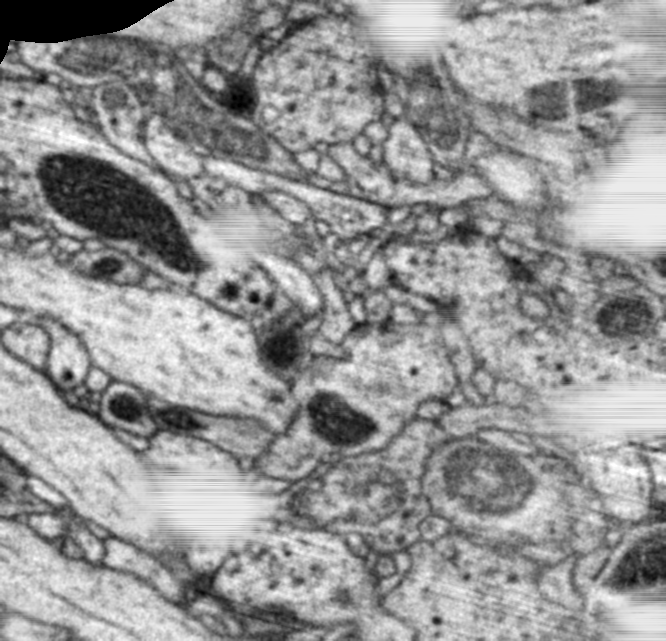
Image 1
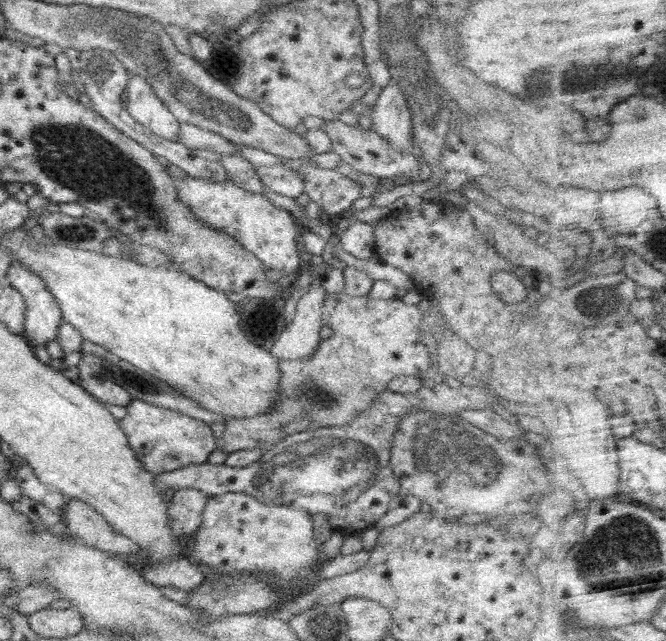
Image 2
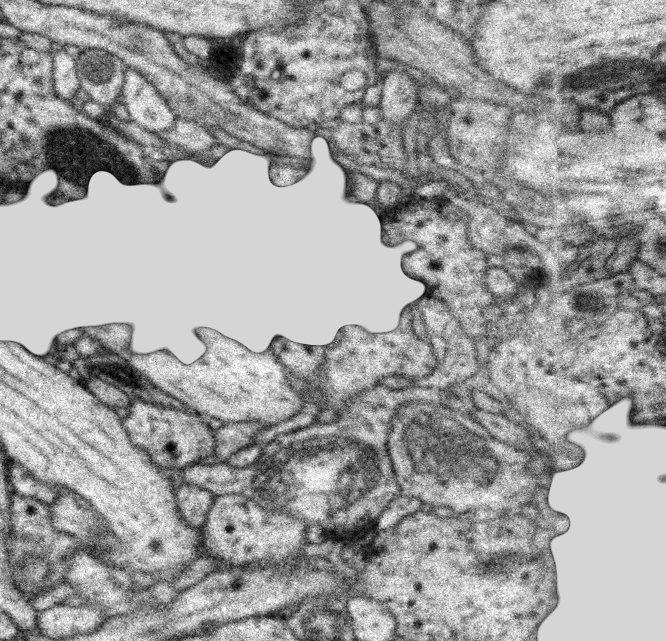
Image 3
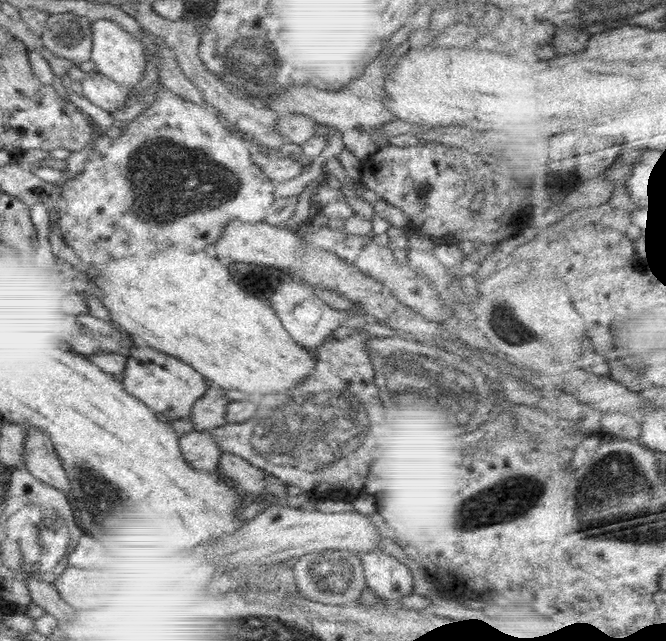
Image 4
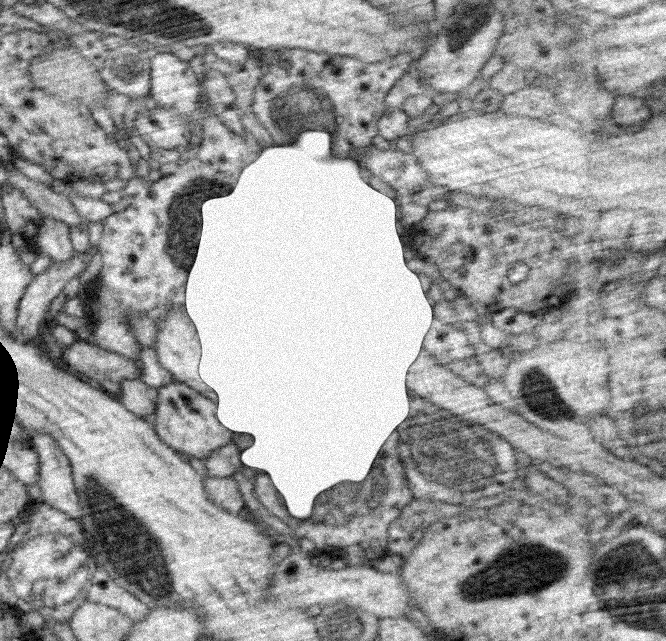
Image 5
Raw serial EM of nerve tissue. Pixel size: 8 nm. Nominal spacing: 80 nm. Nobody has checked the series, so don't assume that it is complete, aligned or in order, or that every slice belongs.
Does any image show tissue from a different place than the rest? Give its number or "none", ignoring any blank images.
none

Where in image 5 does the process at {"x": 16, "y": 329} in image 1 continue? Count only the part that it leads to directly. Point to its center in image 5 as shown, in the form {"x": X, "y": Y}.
{"x": 34, "y": 308}

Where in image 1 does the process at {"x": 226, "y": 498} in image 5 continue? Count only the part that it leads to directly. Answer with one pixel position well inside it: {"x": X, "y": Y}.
{"x": 208, "y": 550}

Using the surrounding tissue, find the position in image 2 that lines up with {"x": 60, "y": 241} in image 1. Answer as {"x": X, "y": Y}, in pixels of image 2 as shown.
{"x": 41, "y": 206}

